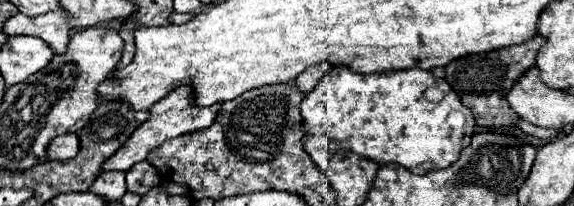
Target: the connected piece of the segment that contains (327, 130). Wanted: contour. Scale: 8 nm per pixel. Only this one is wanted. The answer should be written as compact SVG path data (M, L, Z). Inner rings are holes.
M333 68L301 102L301 116L307 128L305 150L317 162L321 170L321 134L331 142L351 148L357 156L383 164L399 164L413 174L425 174L429 170L441 170L451 166L463 148L471 144L475 132L475 118L459 100L459 96L449 88L445 80L437 80L429 70L391 70L377 74L357 74L351 68Z

